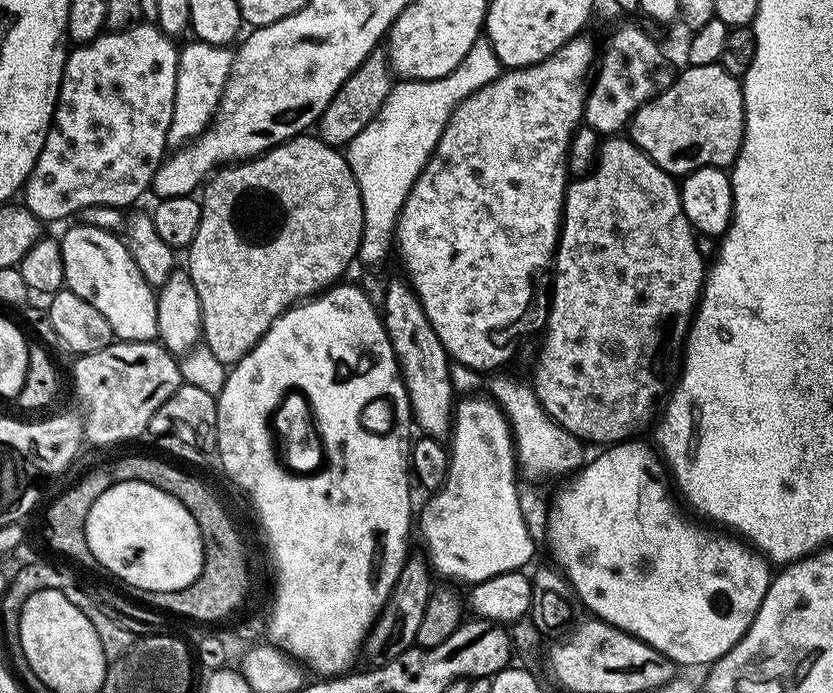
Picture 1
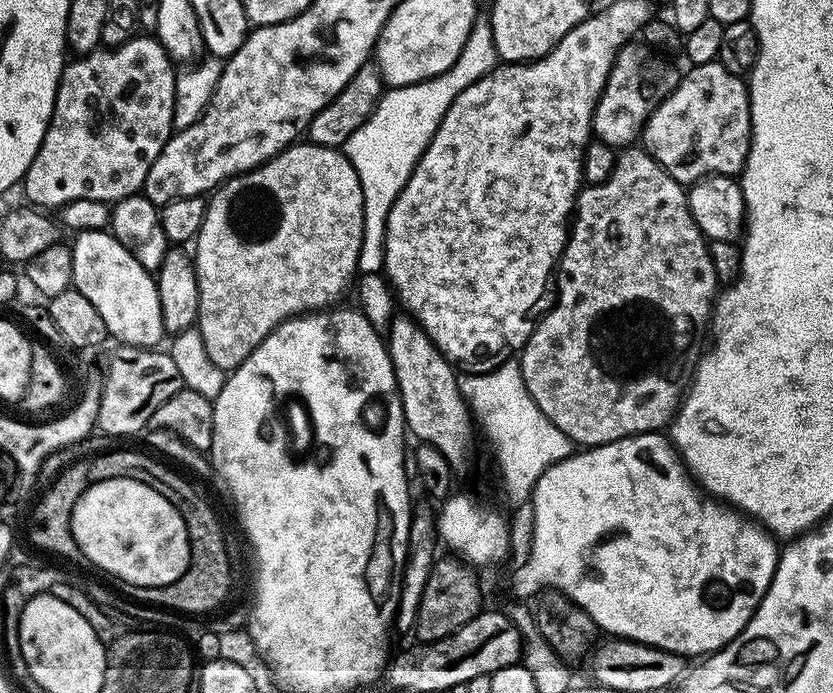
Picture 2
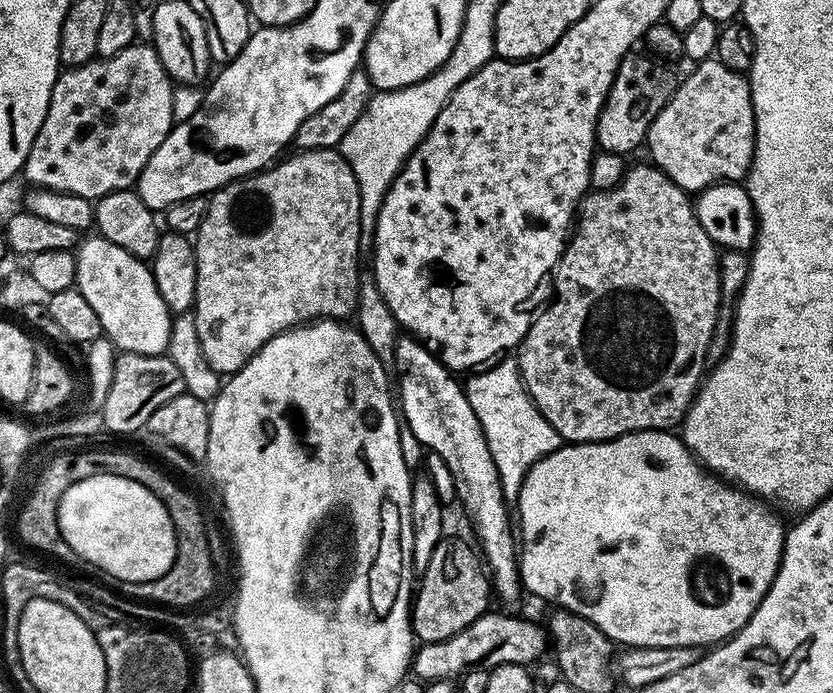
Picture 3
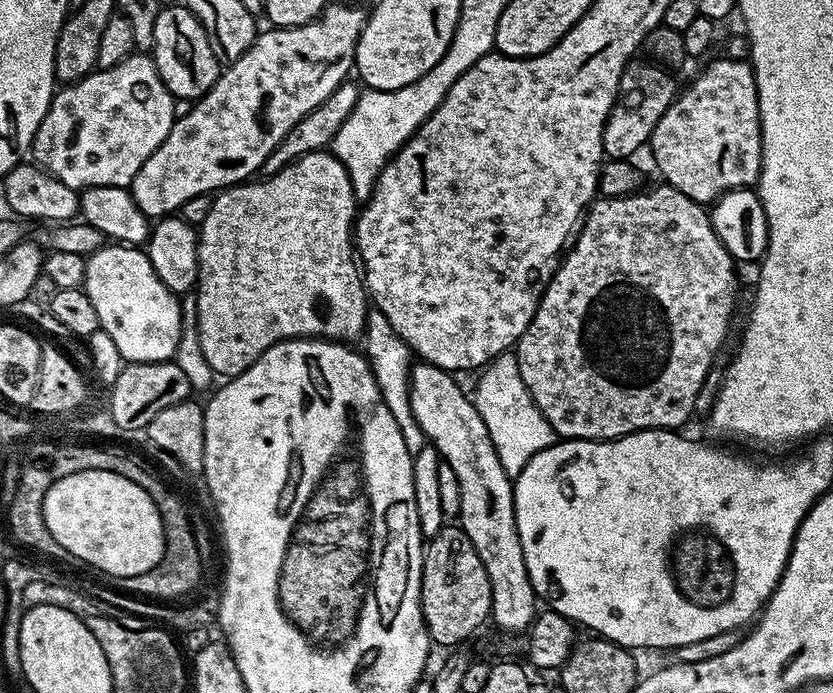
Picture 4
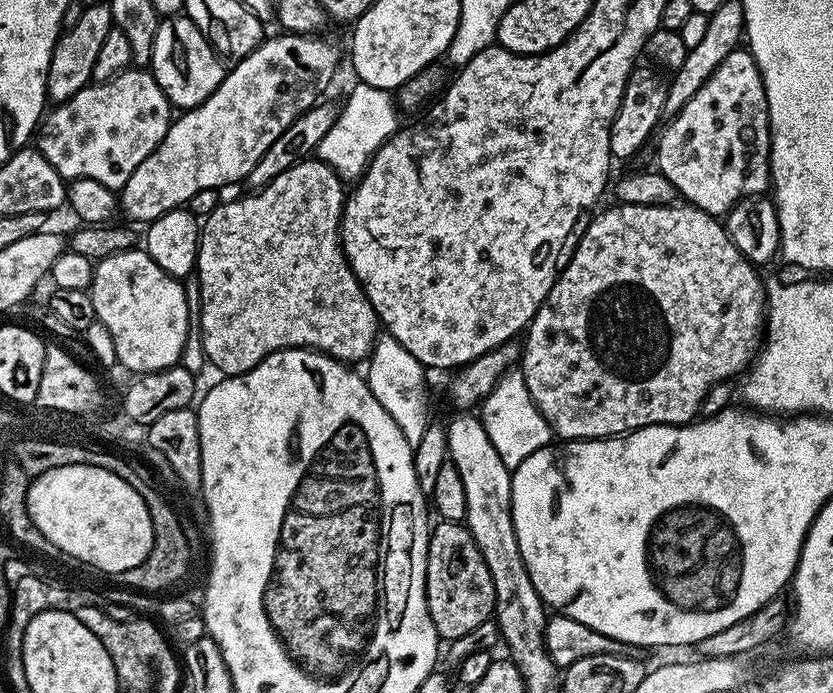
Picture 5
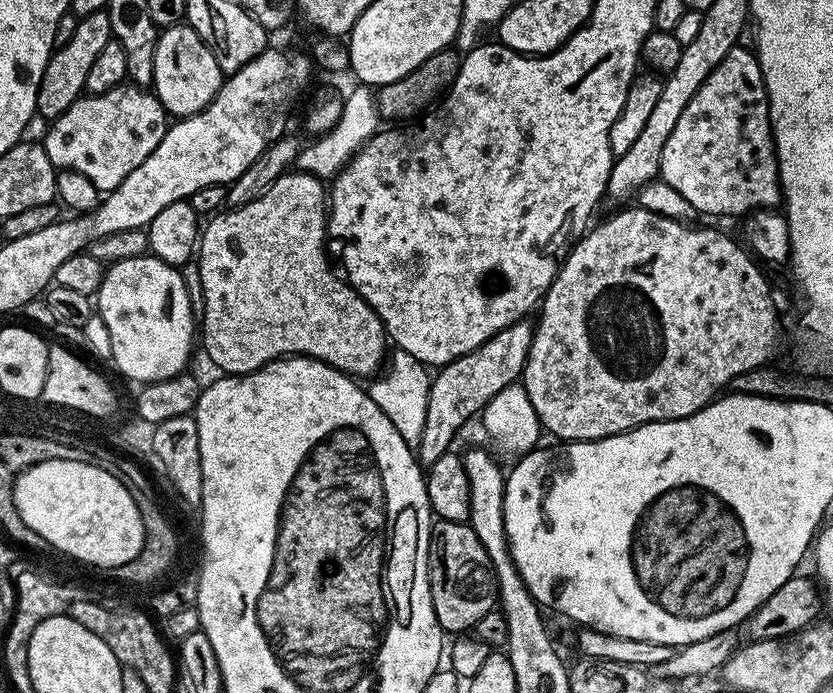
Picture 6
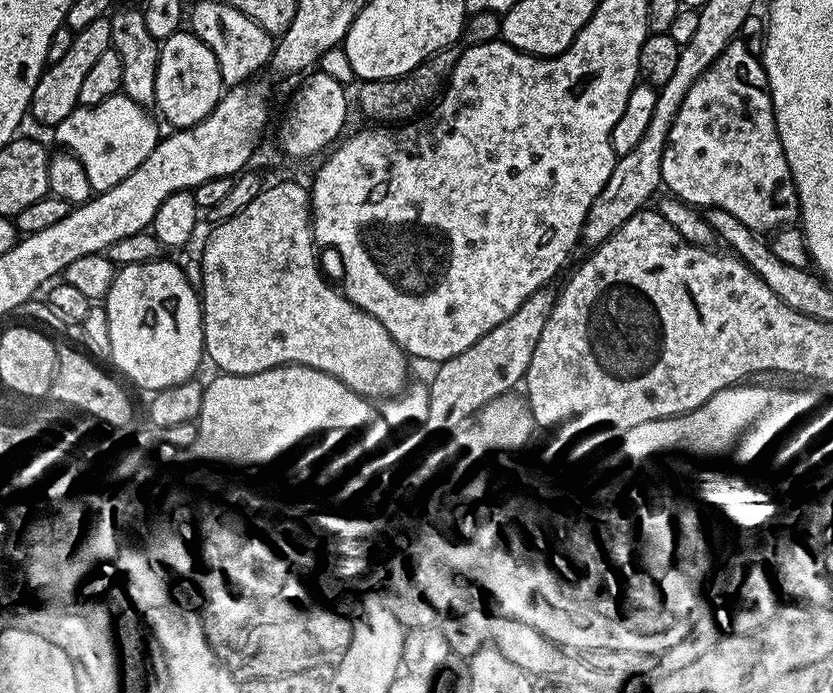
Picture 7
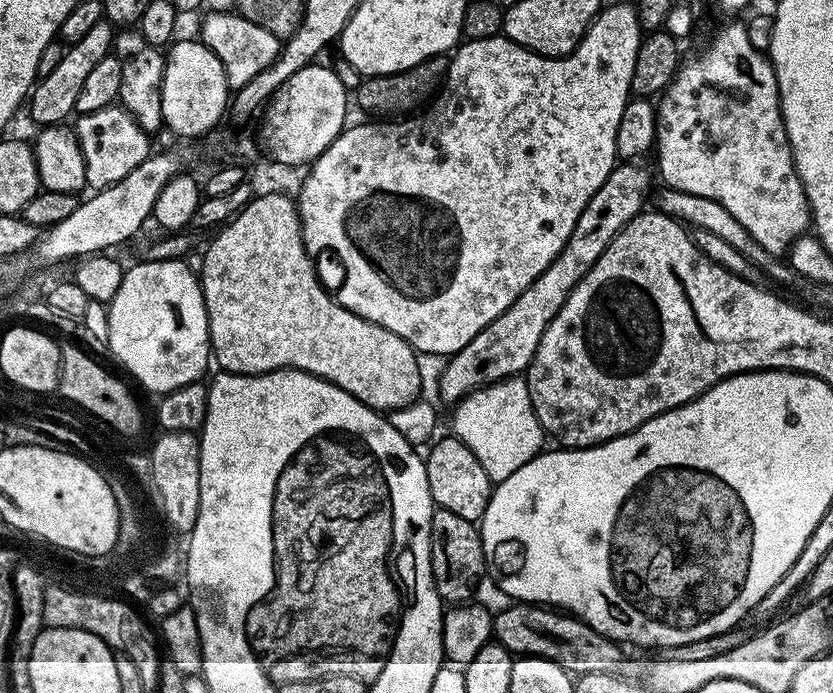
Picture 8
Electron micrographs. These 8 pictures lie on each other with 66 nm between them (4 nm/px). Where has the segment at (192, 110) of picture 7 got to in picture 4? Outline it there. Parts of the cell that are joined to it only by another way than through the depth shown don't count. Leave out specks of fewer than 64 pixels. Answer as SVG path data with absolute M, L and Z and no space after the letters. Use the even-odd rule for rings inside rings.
M183 3L161 7L154 22L154 44L151 55L162 82L176 100L195 102L210 91L222 71L221 61L210 46L206 30Z

